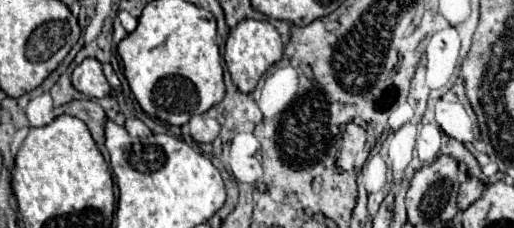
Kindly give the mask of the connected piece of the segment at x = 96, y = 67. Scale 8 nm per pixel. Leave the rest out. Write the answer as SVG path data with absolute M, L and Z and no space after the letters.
M84 59L72 73L72 85L86 97L102 99L112 93L112 87L108 85L102 65L98 59Z

